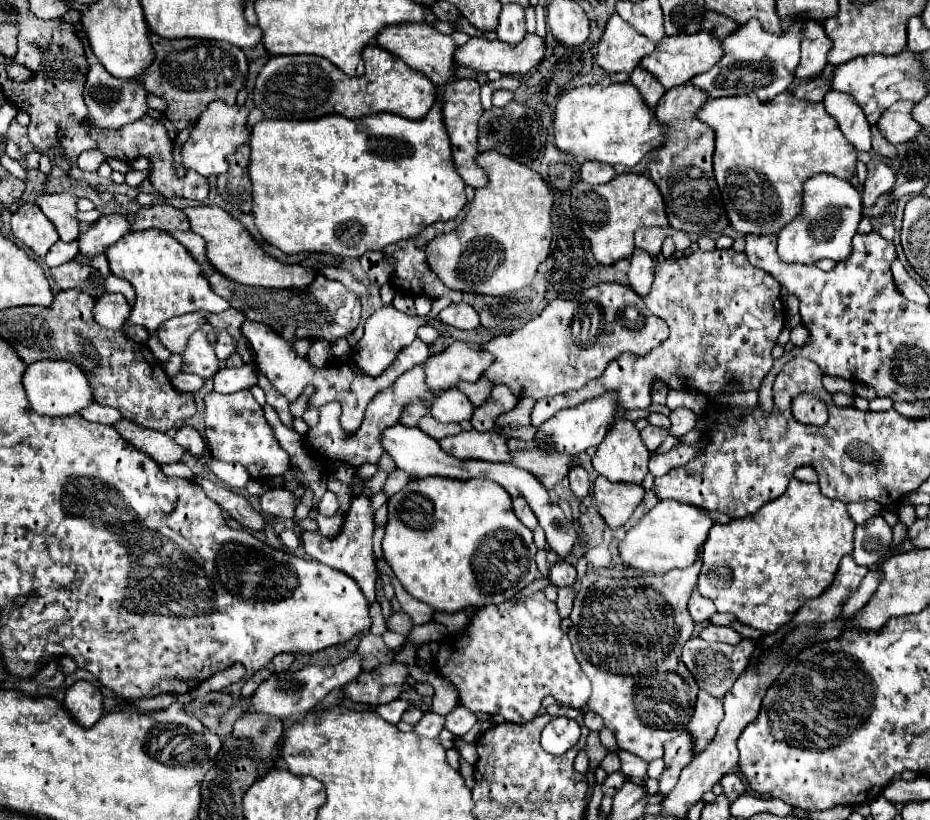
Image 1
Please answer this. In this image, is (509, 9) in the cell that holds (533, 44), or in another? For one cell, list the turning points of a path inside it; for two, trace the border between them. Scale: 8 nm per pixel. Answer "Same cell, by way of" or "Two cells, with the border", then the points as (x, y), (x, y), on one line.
Two cells, with the border (498, 39), (507, 42), (507, 45), (518, 45), (518, 42), (521, 42), (525, 38), (525, 35), (527, 33)

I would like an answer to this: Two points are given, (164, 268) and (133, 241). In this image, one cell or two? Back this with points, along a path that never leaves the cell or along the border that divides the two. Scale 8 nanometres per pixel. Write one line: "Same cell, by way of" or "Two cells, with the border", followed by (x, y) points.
Same cell, by way of (146, 248)

